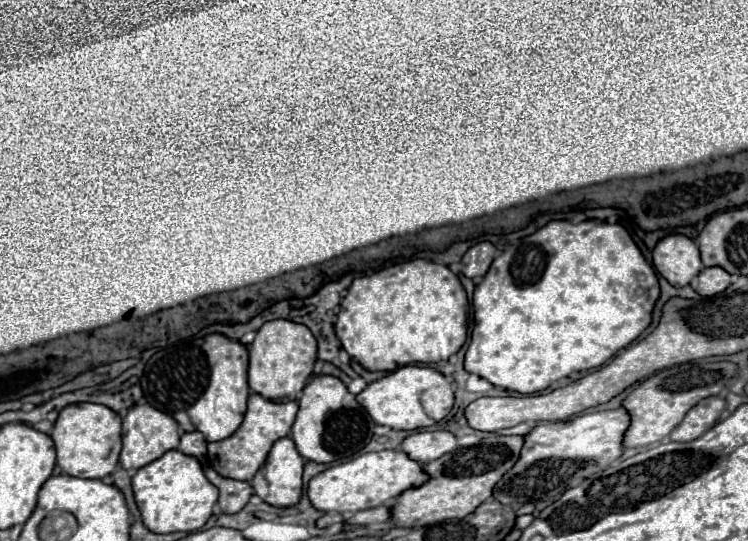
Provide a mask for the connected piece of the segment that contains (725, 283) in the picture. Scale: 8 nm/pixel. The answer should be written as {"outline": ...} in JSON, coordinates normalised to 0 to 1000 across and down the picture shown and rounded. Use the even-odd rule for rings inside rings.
{"outline":[[[945,494],[937,501],[937,508],[932,508],[924,519],[924,530],[937,549],[953,549],[959,542],[967,542],[975,527],[977,527],[977,508],[972,508],[972,501],[961,494]]]}

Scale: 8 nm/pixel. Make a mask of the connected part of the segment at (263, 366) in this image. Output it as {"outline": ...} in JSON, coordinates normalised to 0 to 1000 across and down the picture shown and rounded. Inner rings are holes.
{"outline":[[[368,590],[354,597],[333,645],[333,715],[338,726],[360,738],[397,738],[418,693],[418,675],[424,667],[424,634],[410,604],[384,593]]]}

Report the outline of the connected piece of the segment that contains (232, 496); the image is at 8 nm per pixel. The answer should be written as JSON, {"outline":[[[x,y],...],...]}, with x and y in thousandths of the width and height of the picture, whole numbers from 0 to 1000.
{"outline":[[[274,863],[274,882],[293,904],[293,937],[303,952],[320,948],[333,930],[333,919],[338,915],[338,904],[333,893],[298,885],[282,863]]]}

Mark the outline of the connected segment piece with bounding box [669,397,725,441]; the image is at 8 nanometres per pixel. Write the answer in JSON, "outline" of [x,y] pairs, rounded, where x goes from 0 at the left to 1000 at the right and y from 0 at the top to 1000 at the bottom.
{"outline":[[[951,734],[934,741],[908,782],[908,789],[894,804],[897,815],[929,815],[937,808],[943,797],[948,797],[964,771],[969,756],[969,738],[964,734]]]}

